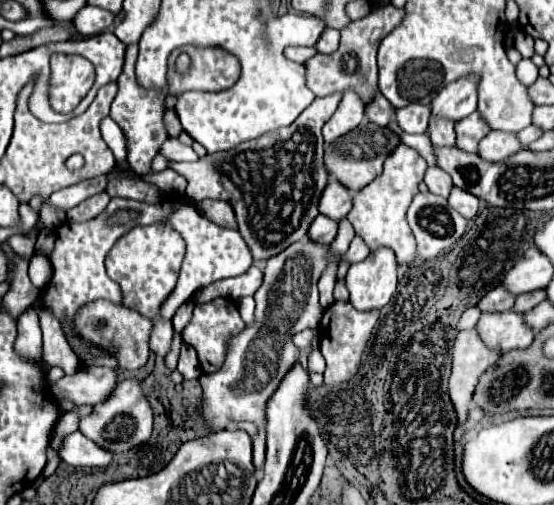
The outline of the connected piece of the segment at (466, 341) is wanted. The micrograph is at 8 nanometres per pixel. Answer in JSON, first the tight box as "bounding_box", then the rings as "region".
{"bounding_box":[448,330,502,424],"region":[[[462,330],[454,342],[454,358],[452,358],[452,376],[448,382],[450,398],[454,400],[454,408],[458,416],[462,416],[462,424],[468,418],[468,404],[472,402],[472,394],[478,386],[480,376],[498,362],[502,356],[500,350],[488,348],[478,330]]]}

